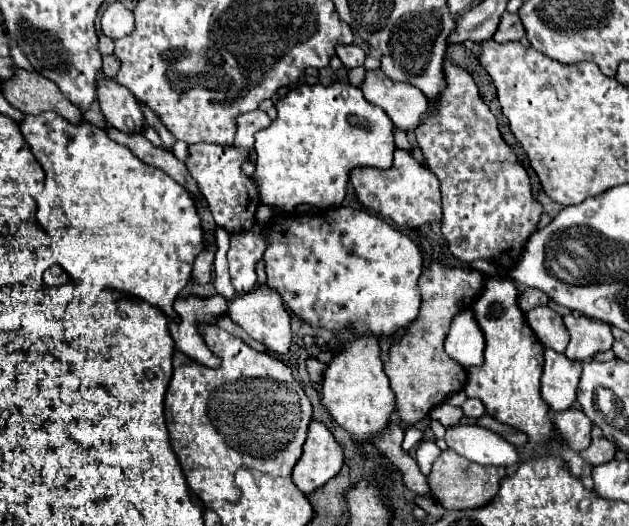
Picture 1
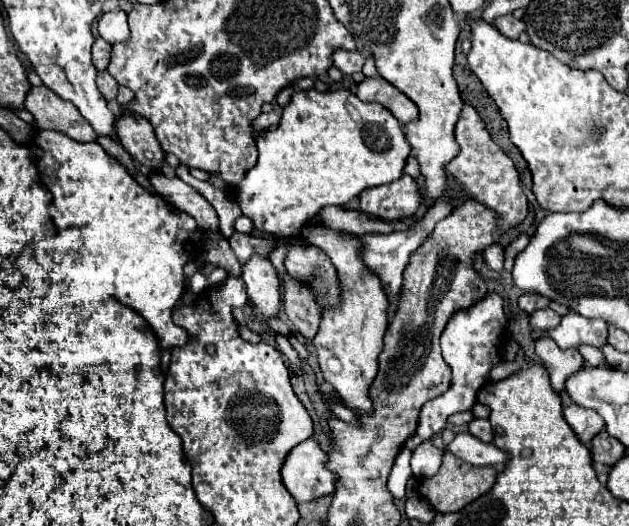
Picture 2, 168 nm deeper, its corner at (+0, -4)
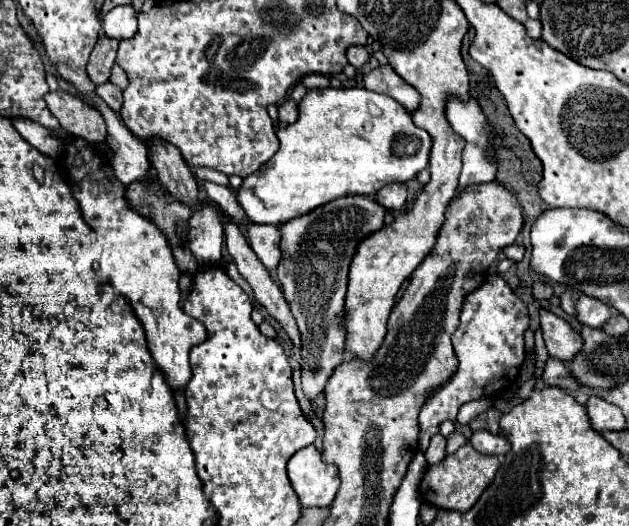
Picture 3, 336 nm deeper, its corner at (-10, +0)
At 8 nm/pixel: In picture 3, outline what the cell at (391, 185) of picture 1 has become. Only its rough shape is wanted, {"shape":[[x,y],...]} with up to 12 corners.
{"shape":[[392,182],[378,190],[376,202],[400,210],[408,196],[406,184]]}

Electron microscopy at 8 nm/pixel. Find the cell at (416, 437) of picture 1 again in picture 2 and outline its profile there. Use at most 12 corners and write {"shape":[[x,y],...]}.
{"shape":[[402,448],[394,462],[388,490],[404,500],[406,484],[412,478],[408,448]]}

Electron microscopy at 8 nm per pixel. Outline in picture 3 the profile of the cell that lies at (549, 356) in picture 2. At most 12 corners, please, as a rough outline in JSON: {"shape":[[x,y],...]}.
{"shape":[[542,310],[540,324],[546,350],[562,364],[582,352],[566,320]]}

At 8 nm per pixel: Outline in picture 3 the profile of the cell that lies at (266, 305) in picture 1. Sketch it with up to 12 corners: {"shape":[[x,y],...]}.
{"shape":[[248,224],[248,242],[266,270],[280,262],[278,226]]}

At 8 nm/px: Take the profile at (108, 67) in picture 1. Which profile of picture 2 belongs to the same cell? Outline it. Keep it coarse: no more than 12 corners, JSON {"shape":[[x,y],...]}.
{"shape":[[98,72],[96,84],[104,100],[114,100],[118,94],[118,82]]}

